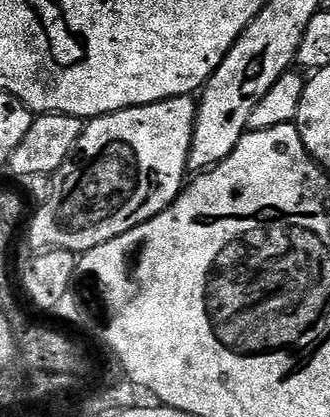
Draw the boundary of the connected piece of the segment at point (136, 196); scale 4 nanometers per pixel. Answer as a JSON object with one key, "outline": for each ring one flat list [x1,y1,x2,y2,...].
{"outline":[[178,96,88,119,71,156,50,177,51,193,47,201,31,220,31,244,35,250,82,254,164,212,183,191,189,176,187,159,191,153,196,111,197,104,191,96]]}

